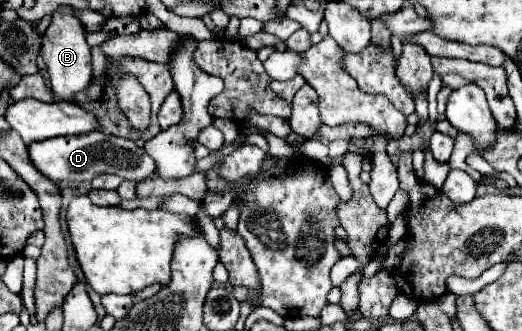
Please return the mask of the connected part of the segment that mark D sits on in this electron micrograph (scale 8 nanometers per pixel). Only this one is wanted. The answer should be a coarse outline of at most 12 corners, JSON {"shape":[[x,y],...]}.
{"shape":[[103,131],[31,143],[55,183],[155,175],[143,143]]}

